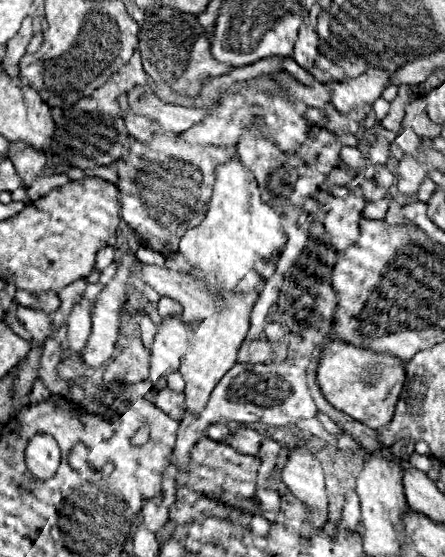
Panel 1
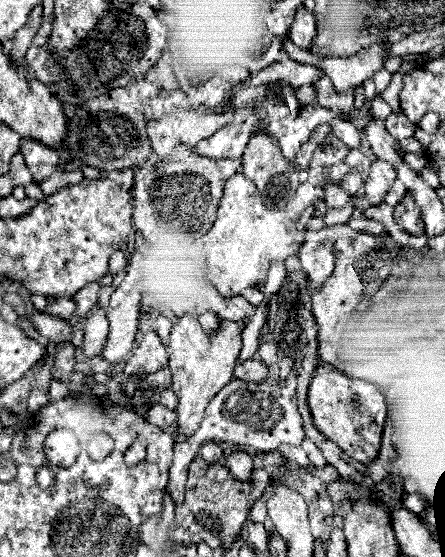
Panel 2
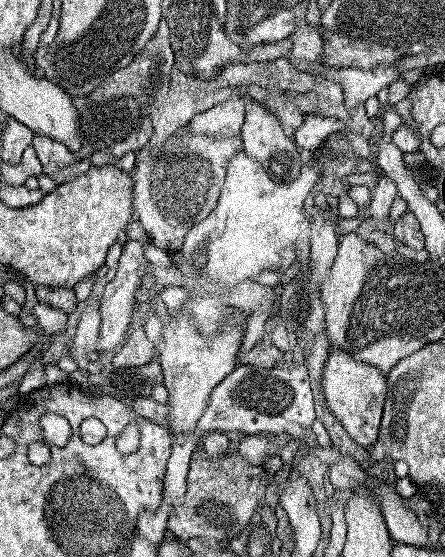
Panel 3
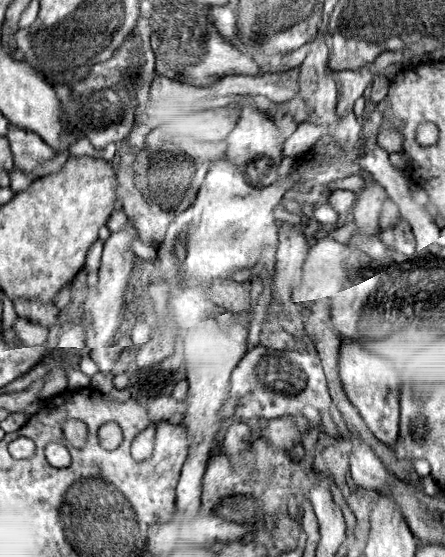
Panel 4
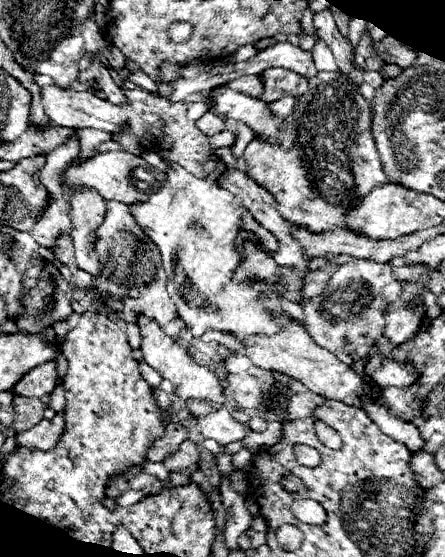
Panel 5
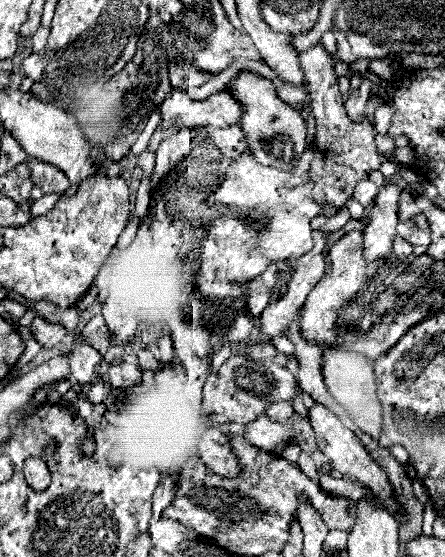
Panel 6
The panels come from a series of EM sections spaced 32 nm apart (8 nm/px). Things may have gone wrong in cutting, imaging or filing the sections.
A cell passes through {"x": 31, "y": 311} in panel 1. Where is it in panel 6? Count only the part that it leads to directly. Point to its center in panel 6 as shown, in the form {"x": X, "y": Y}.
{"x": 47, "y": 335}

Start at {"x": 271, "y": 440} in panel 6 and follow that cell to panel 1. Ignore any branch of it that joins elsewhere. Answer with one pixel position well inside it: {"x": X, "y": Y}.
{"x": 245, "y": 441}

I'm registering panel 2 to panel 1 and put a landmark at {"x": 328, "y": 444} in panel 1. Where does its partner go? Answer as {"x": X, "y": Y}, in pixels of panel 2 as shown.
{"x": 313, "y": 477}

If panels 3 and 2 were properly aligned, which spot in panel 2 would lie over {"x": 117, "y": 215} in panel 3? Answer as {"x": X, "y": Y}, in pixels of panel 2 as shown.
{"x": 117, "y": 227}

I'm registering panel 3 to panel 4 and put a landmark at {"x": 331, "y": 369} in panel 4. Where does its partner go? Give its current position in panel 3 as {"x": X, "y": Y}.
{"x": 318, "y": 383}

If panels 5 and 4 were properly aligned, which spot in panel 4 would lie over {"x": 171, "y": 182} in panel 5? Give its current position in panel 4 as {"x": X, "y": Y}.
{"x": 262, "y": 191}

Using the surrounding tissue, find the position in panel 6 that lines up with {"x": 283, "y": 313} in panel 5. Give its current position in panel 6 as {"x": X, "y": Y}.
{"x": 217, "y": 345}

